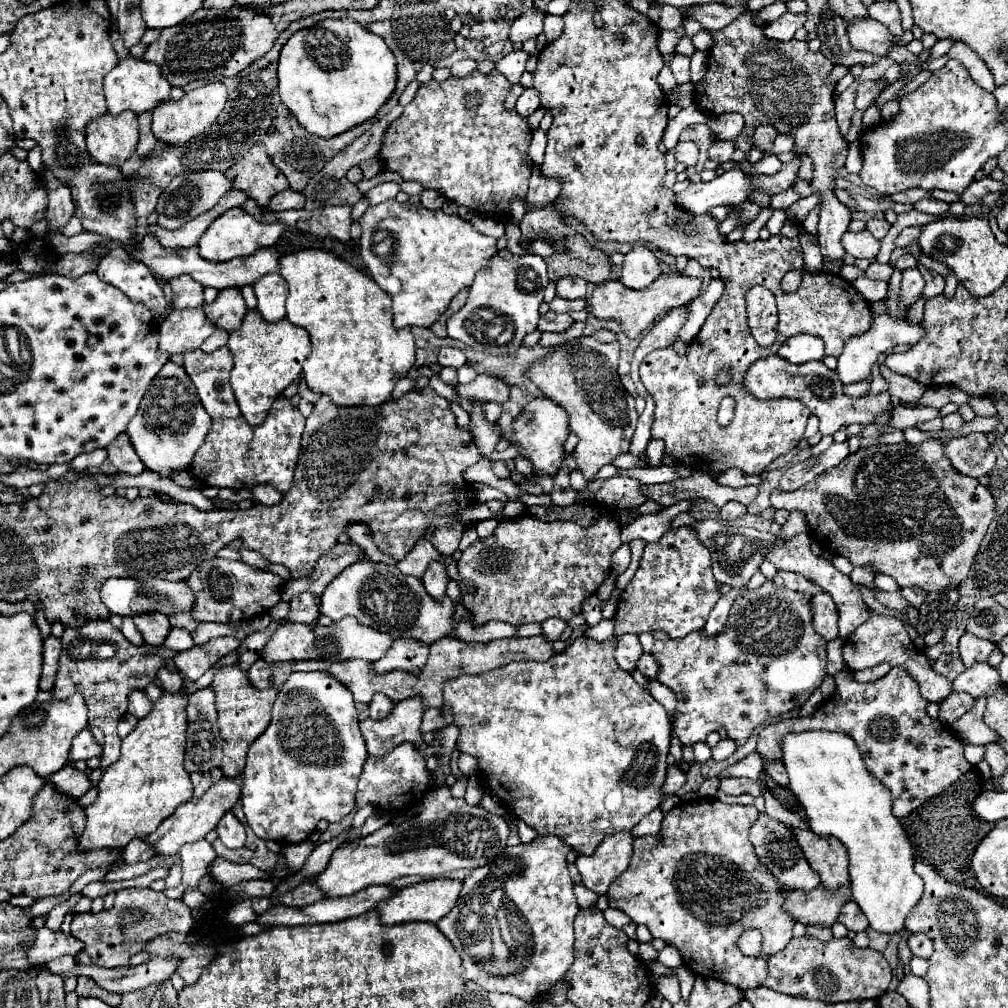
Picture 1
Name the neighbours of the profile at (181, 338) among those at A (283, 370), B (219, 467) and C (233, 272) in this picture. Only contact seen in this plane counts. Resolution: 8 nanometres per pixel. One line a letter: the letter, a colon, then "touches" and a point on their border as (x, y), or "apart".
A: apart
B: touches (190, 351)
C: apart

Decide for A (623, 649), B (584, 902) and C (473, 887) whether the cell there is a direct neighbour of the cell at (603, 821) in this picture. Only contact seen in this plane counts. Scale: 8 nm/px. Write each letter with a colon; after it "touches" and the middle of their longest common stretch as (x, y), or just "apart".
A: touches (616, 660)
B: apart
C: touches (559, 838)

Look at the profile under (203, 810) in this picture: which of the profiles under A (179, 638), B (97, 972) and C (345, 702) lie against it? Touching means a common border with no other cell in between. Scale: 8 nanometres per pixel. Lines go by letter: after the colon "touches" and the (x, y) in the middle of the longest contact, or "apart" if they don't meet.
A: apart
B: apart
C: touches (240, 789)

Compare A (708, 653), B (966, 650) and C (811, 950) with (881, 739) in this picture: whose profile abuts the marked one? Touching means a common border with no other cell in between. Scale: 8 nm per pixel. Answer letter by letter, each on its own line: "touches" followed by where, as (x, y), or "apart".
A: touches (771, 720)
B: apart
C: apart

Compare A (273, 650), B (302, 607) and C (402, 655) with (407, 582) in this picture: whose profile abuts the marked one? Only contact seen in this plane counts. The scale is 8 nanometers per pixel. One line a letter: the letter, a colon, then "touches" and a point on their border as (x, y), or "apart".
A: touches (365, 625)
B: touches (318, 606)
C: touches (413, 639)

